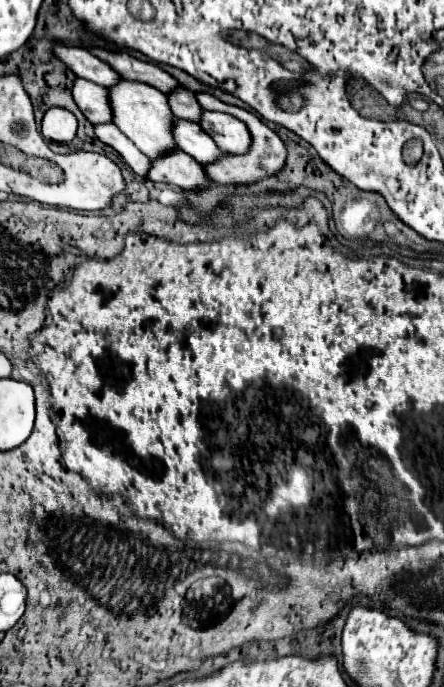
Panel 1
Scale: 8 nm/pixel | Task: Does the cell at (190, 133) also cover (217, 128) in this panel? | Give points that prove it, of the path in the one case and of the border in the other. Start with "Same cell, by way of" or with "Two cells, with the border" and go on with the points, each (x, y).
Two cells, with the border (199, 124), (199, 127), (202, 127), (202, 130), (207, 135), (210, 135), (211, 139), (214, 139), (214, 142), (218, 144), (225, 154)

